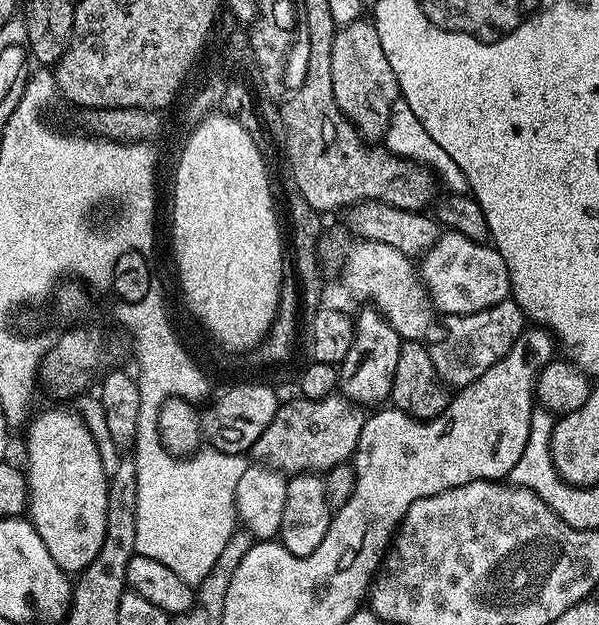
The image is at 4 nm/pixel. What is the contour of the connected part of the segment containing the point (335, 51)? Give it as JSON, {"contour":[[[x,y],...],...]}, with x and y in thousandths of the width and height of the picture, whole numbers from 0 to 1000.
{"contour":[[[598,32],[568,43],[553,70],[553,141],[559,166],[576,190],[603,213],[616,230],[641,222],[649,205],[656,168],[666,160],[663,123],[653,115],[653,101],[633,70],[633,51],[621,34]]]}

